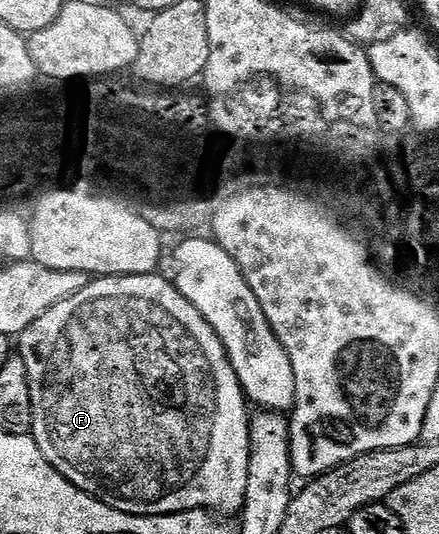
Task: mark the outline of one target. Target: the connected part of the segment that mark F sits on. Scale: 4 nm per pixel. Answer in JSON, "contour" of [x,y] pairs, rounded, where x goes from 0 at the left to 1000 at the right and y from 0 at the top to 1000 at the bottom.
{"contour":[[[364,509],[228,517],[203,526],[200,536],[187,539],[187,547],[178,547],[178,554],[141,562],[141,569],[123,569],[114,584],[87,592],[87,599],[77,599],[68,614],[41,627],[41,667],[59,682],[68,712],[77,818],[91,830],[91,843],[109,867],[180,918],[196,921],[207,933],[221,933],[253,955],[312,966],[412,963],[426,955],[462,955],[490,959],[494,964],[544,964],[554,957],[569,854],[567,755],[524,682],[515,652],[487,622],[487,614],[478,614],[460,584],[451,584],[451,577],[442,577],[442,569],[433,569],[433,562],[415,554],[408,539],[385,522],[380,528]]]}

